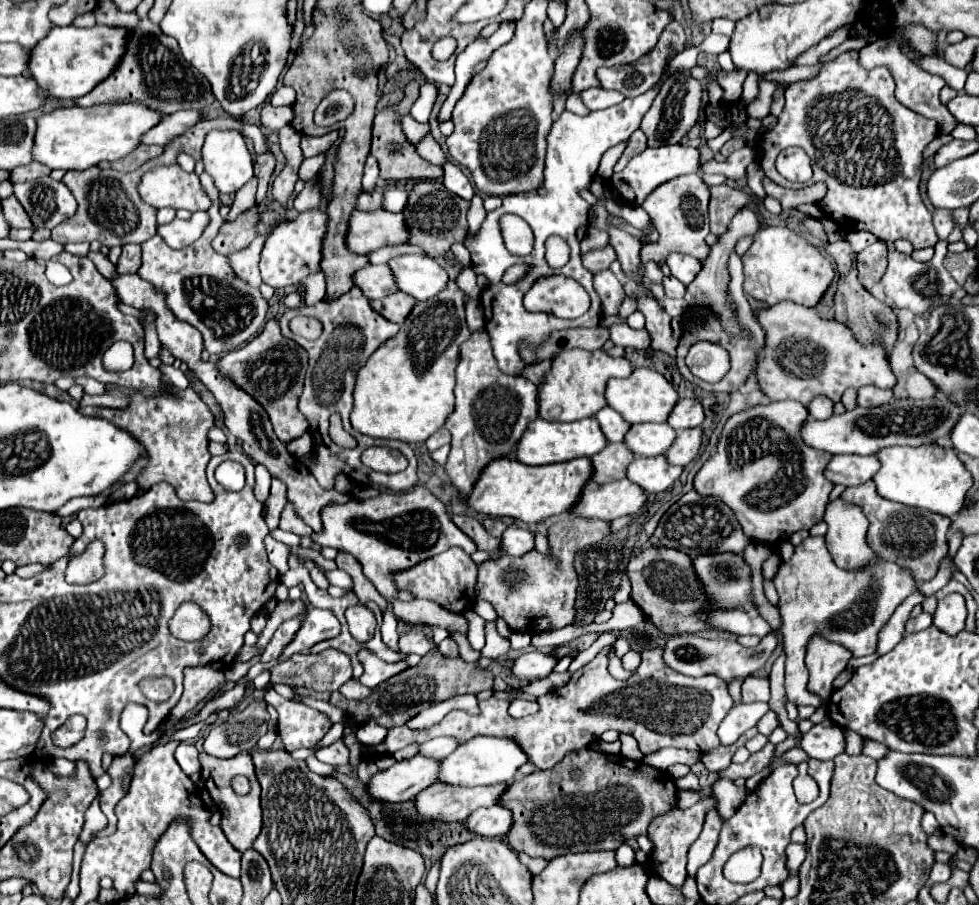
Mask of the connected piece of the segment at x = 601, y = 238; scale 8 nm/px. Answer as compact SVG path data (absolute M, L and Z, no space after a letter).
M590 228L586 238L582 240L582 252L590 252L594 248L604 248L610 246L610 234L608 230L598 230L598 228Z

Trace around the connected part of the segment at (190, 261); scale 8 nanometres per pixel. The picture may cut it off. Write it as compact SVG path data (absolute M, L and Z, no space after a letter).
M204 171L199 179L213 202L207 211L210 222L206 234L202 234L196 244L182 250L172 250L158 234L152 236L142 244L142 266L138 276L164 290L168 296L168 306L176 318L194 324L194 328L202 332L204 350L208 354L224 354L250 342L250 338L258 332L266 320L264 298L258 288L250 288L250 284L234 276L228 256L222 256L212 248L210 242L224 224L224 218L220 216L221 202L212 177Z

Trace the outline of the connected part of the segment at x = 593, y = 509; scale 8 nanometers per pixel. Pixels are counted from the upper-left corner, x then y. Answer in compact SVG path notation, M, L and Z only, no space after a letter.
M628 478L610 484L586 484L582 500L572 510L574 516L614 520L620 516L634 516L648 500L648 492Z

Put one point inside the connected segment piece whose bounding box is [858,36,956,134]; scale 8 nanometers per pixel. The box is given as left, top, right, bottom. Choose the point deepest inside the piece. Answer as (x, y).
(918, 90)

